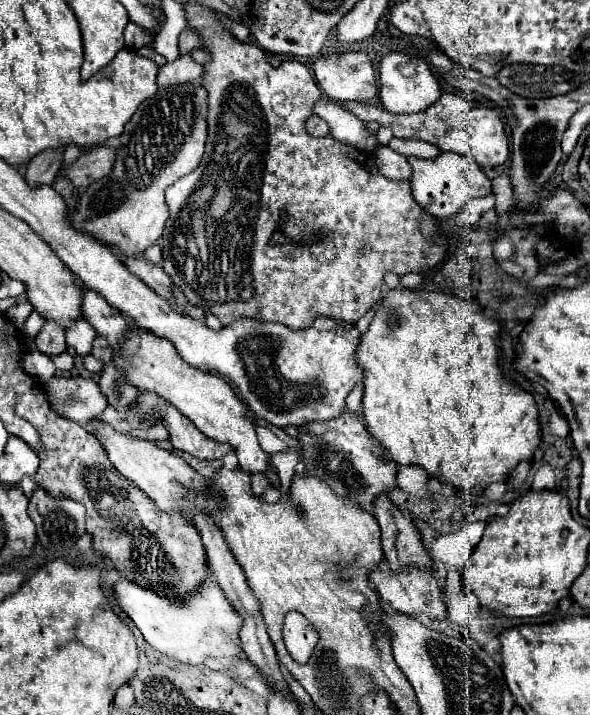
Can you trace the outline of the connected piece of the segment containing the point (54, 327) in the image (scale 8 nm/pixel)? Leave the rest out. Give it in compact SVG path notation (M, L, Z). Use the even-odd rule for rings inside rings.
M45 319L43 329L35 337L35 345L45 355L57 355L57 353L65 351L67 343L65 343L63 327L59 327L59 323L55 323L55 321L47 321Z

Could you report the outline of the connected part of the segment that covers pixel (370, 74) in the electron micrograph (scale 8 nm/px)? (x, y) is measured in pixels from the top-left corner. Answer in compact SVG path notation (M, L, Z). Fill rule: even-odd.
M343 53L343 55L327 55L315 61L313 65L313 73L315 73L315 81L317 85L323 89L323 93L335 101L335 103L349 103L349 101L361 101L361 103L369 103L377 97L379 89L377 89L377 79L375 79L375 71L371 67L371 61L365 53Z

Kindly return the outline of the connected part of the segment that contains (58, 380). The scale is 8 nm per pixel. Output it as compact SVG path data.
M71 375L71 377L53 377L45 385L47 399L61 417L75 419L85 425L89 419L95 419L107 407L107 399L99 391L99 383L93 377Z

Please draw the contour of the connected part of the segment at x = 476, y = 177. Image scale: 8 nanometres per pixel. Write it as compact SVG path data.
M445 151L435 159L409 157L409 163L413 167L411 195L419 203L419 207L423 207L433 217L457 215L467 201L475 197L485 197L491 193L491 181L485 177L479 165L473 159L455 155L453 151Z

